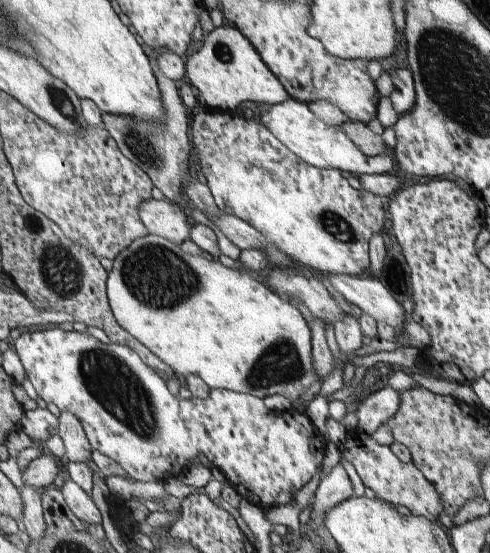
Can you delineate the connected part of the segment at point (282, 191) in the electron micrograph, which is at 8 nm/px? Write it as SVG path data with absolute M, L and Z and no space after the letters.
M206 109L196 114L192 120L192 144L196 146L194 152L206 177L206 185L221 212L238 216L294 262L309 266L313 274L360 276L371 268L370 238L381 233L388 219L386 199L352 188L346 175L338 170L304 163L272 136L270 129L258 120L247 120L236 111Z

